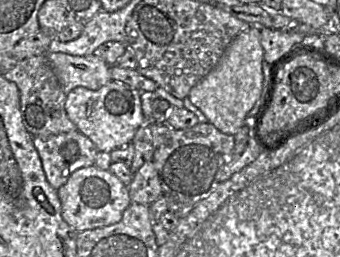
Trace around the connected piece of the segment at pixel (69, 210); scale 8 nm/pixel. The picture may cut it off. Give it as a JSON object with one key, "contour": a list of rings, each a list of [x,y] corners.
{"contour":[[[94,165],[74,171],[57,194],[63,219],[78,232],[119,222],[124,210],[131,204],[128,186],[109,170],[101,170]]]}

